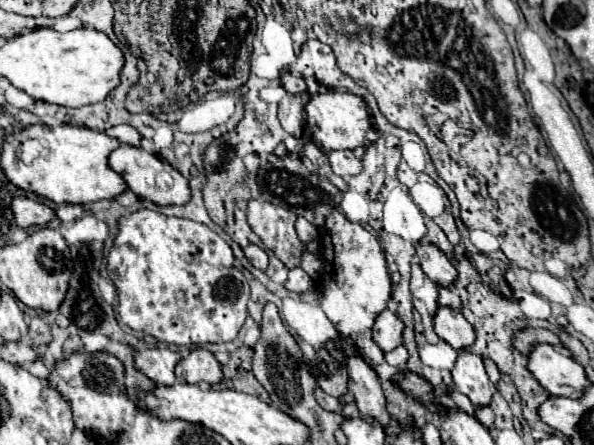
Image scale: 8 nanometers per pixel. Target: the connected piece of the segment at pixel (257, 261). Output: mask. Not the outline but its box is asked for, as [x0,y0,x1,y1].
[244,245,268,271]

